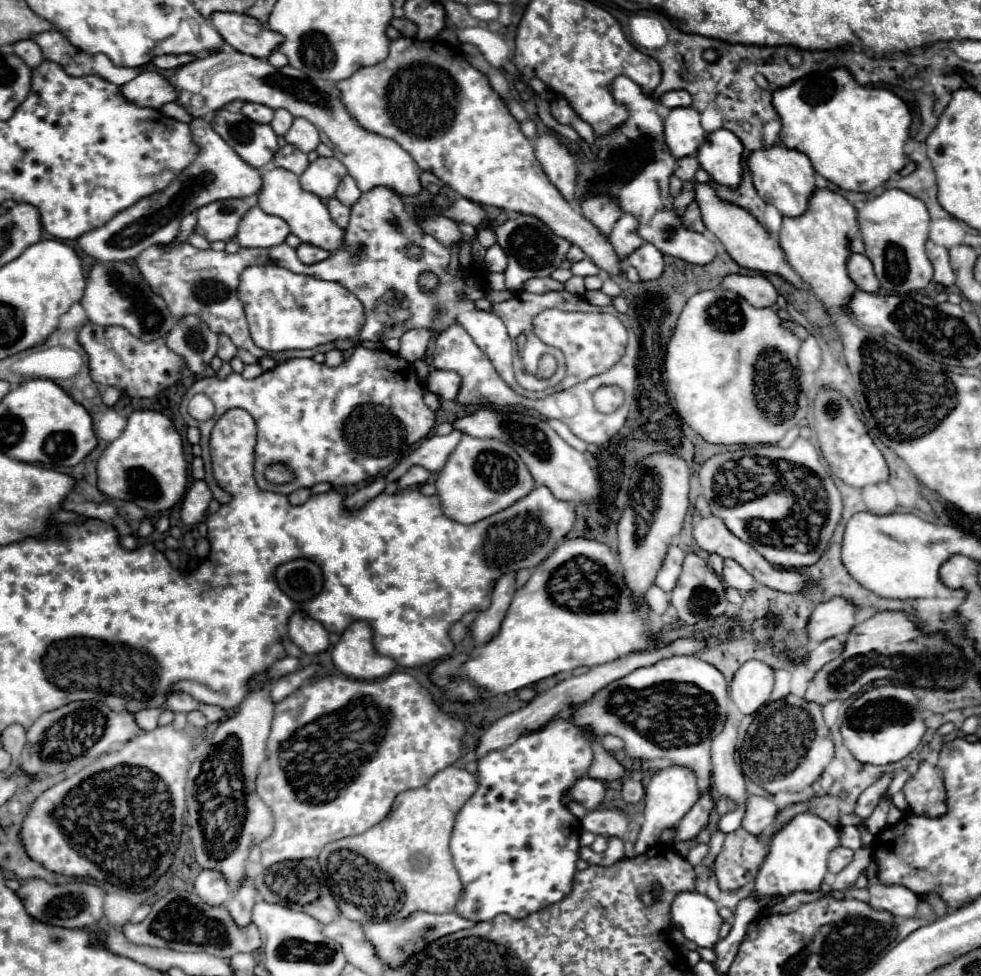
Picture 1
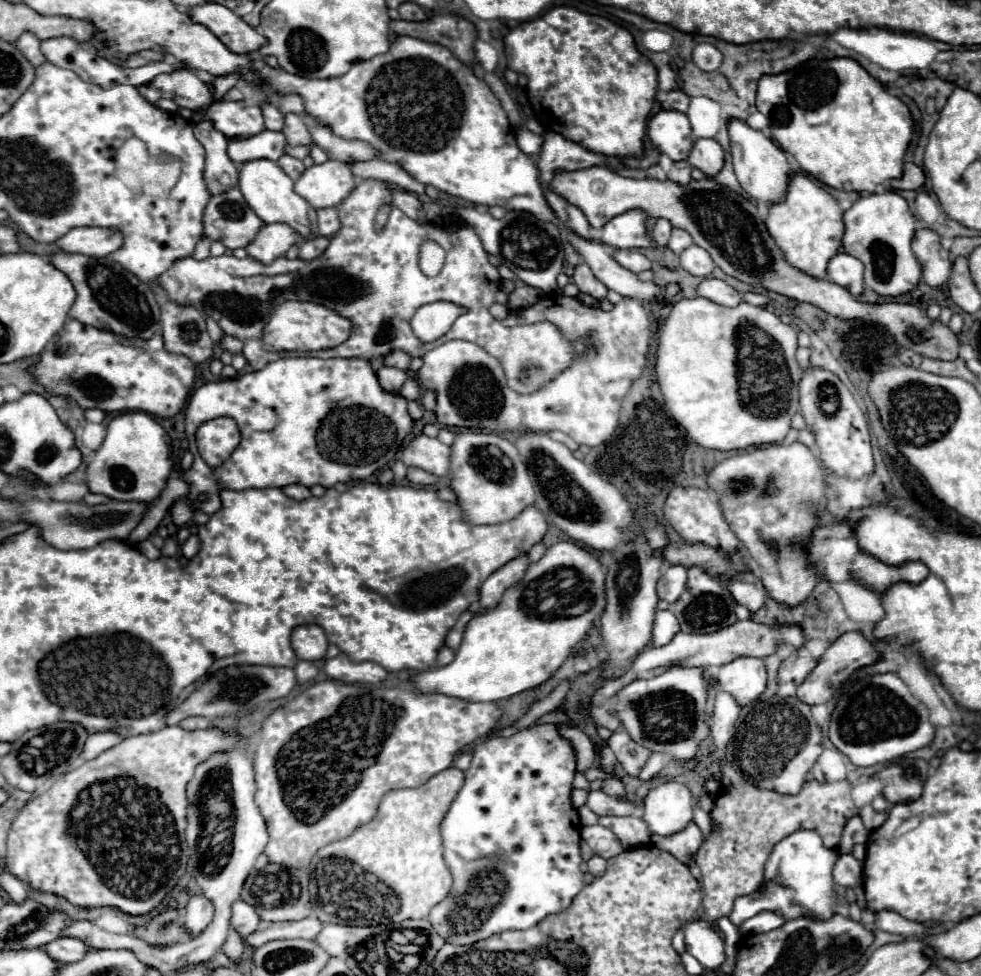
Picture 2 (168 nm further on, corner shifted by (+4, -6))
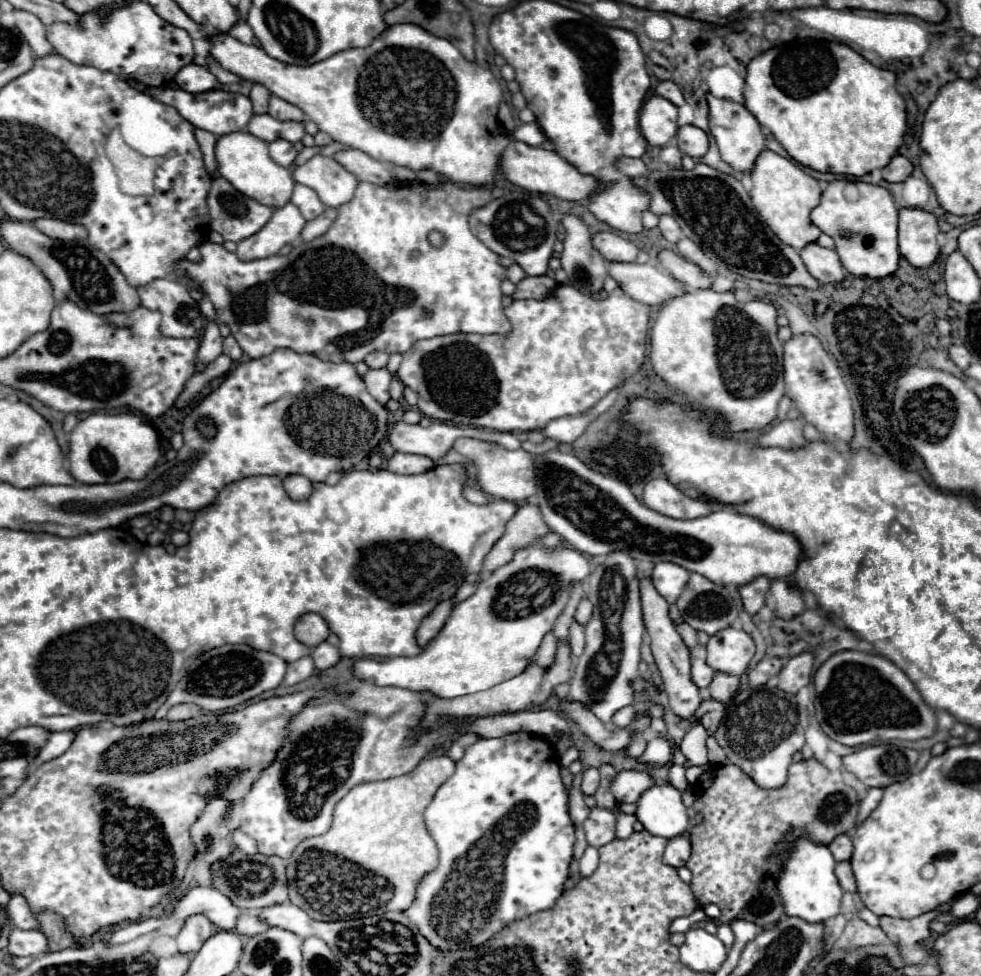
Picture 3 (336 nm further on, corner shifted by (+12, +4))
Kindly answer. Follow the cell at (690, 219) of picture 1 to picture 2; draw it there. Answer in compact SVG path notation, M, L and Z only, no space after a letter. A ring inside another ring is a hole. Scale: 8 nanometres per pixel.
M672 229L672 237L668 241L668 249L674 251L676 255L682 253L686 247L692 245L692 239L690 239L690 233L688 231L682 231L682 229Z

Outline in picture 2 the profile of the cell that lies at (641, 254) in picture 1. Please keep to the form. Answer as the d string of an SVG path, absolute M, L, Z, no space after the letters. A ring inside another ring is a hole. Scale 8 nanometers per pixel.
M616 249L614 259L618 263L622 263L622 267L626 267L626 269L630 269L634 273L652 269L652 261L640 249Z

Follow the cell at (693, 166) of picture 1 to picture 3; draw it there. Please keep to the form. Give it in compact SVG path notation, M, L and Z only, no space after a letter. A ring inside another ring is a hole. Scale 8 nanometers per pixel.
M664 145L660 151L660 161L672 169L680 169L682 167L682 153L676 145Z

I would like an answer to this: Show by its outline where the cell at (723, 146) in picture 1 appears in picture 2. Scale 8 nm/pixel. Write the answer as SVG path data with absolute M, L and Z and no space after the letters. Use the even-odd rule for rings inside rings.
M696 139L690 151L688 163L700 169L706 177L714 177L724 167L724 151L720 143L714 139Z

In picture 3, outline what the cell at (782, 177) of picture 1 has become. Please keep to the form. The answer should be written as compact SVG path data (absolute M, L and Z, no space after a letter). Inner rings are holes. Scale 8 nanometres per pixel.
M712 93L706 95L708 99L708 119L710 119L710 133L716 139L718 151L722 159L732 165L736 171L752 171L756 157L766 149L766 137L760 131L760 123L756 117L740 103L734 103L730 99L714 97Z

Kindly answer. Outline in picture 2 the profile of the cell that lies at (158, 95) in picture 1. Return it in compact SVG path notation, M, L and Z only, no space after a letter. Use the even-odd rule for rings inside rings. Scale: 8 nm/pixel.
M190 69L172 71L170 75L158 75L154 83L146 83L146 87L138 87L138 93L148 103L158 103L158 99L172 99L178 107L186 107L196 111L204 105L212 103L212 93L206 83L200 81Z

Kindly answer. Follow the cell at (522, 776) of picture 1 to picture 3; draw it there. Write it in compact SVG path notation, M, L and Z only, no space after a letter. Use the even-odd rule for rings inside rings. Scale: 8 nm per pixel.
M532 733L478 739L464 751L464 757L456 761L452 777L436 791L424 811L424 821L438 845L440 863L418 881L416 899L404 911L436 951L484 945L508 923L552 909L562 895L576 837L574 823L568 815L568 791L560 779L558 763L554 747Z

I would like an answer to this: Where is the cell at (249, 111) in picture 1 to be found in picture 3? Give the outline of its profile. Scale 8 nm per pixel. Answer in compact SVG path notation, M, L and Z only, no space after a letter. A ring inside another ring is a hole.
M172 87L148 89L148 93L156 101L174 107L194 127L206 129L206 131L210 131L214 135L226 135L226 133L232 133L232 131L244 131L246 125L250 123L250 119L254 117L250 99L244 97L244 95L238 95L238 93L226 93L226 91L220 91L220 89L212 89L212 91L204 91L204 93L188 93L184 89L172 89Z

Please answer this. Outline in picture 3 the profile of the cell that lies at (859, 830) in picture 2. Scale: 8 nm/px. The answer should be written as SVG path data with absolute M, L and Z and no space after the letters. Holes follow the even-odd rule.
M848 833L838 835L838 837L828 845L828 849L832 851L832 855L834 855L836 861L848 861L850 855L852 855L852 839L850 839L850 835L848 835Z

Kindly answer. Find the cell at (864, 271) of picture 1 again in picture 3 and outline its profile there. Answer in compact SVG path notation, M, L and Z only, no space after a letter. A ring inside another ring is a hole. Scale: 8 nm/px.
M810 243L800 251L800 257L808 269L808 273L820 283L838 283L848 273L842 267L838 253L832 249L824 249L818 243Z

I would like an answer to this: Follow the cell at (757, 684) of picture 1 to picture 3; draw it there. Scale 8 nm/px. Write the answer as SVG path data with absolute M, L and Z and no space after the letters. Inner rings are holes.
M726 627L710 637L706 649L708 649L706 663L714 671L744 675L754 655L754 641L746 631Z

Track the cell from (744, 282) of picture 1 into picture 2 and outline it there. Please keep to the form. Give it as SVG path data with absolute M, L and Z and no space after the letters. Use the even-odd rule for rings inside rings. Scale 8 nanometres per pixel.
M704 279L698 285L698 295L706 297L714 303L728 305L728 307L736 307L738 303L742 303L742 295L734 287L730 287L728 283L724 283L720 279Z

